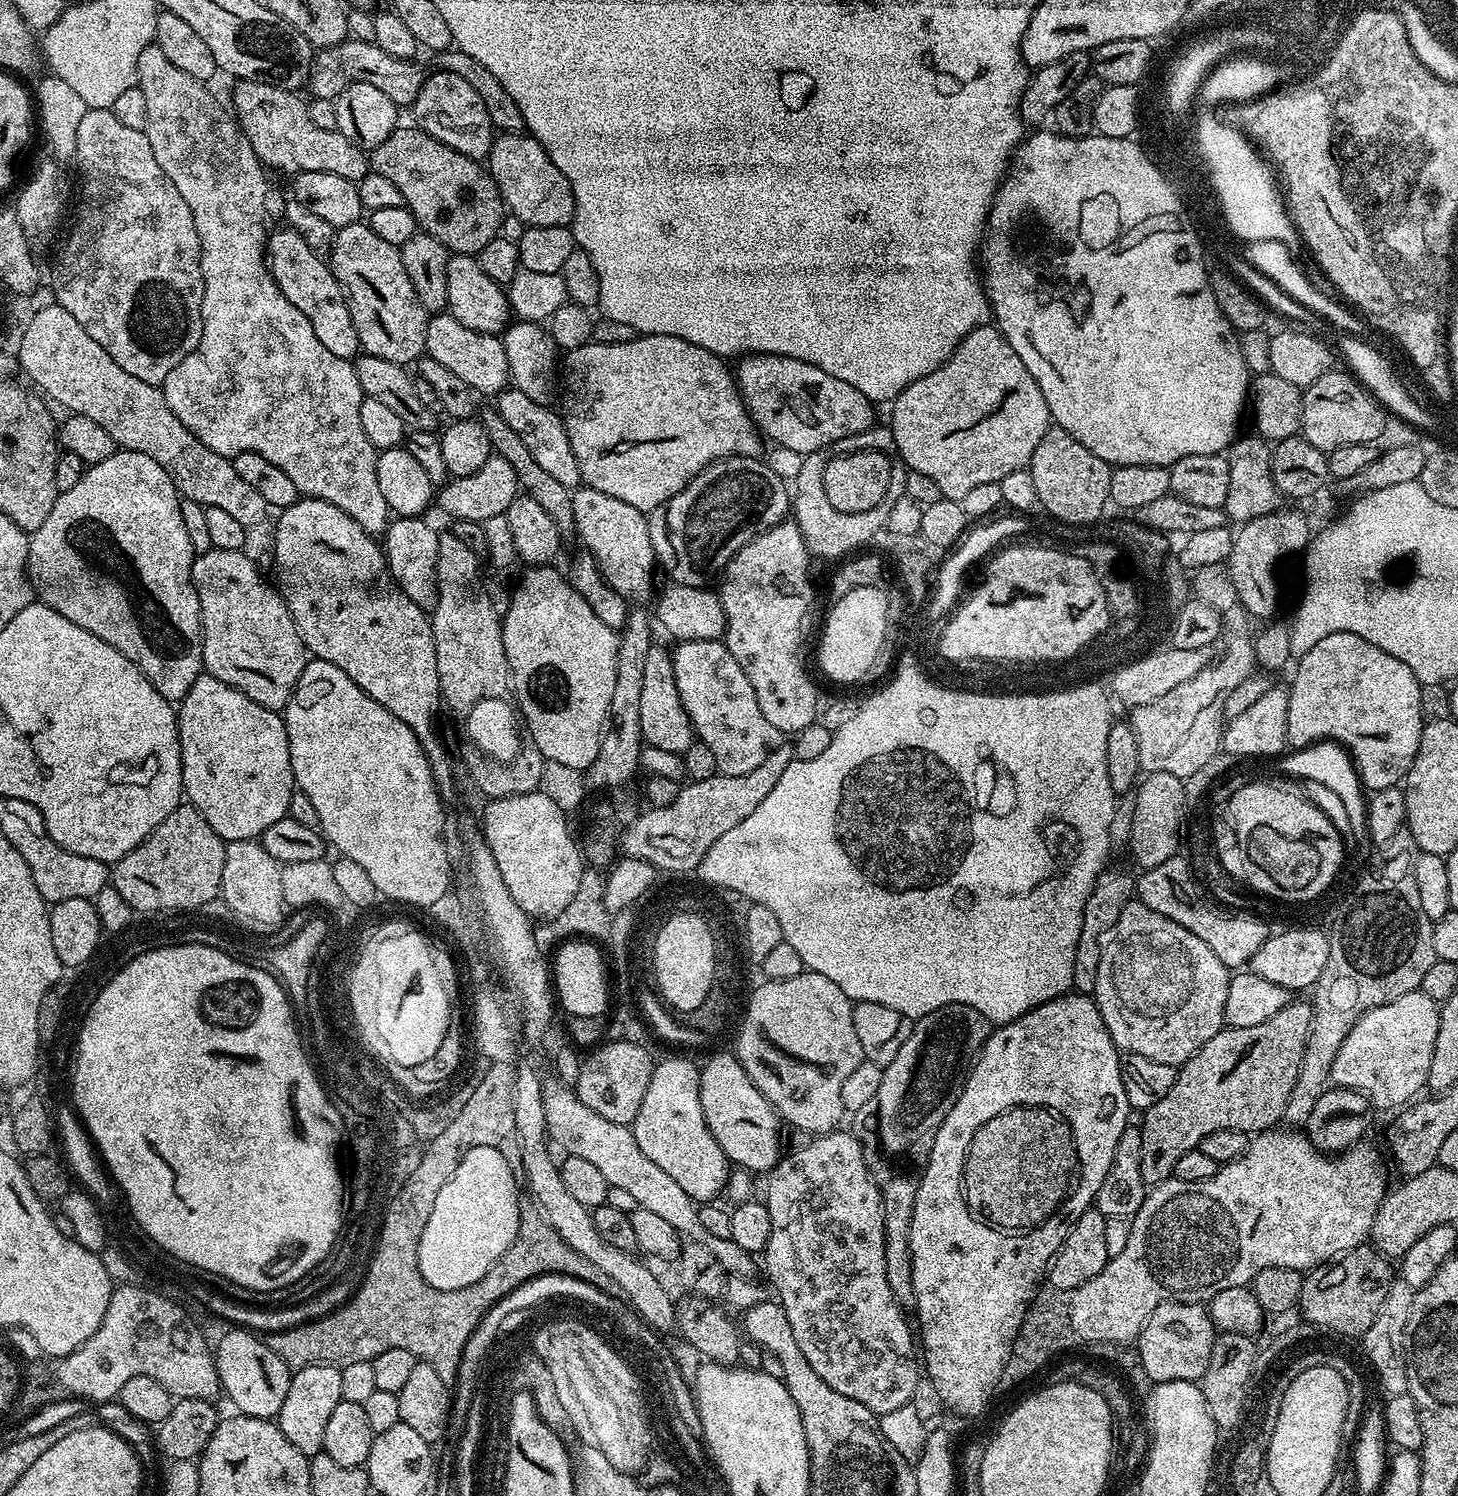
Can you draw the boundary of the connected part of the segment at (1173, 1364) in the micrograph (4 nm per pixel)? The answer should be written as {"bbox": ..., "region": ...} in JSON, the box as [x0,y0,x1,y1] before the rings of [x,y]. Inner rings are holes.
{"bbox":[1138,1304,1218,1384],"region":[[[1159,1304],[1150,1314],[1138,1337],[1138,1357],[1146,1374],[1156,1384],[1171,1380],[1199,1382],[1210,1362],[1217,1335],[1218,1329],[1204,1304]]]}

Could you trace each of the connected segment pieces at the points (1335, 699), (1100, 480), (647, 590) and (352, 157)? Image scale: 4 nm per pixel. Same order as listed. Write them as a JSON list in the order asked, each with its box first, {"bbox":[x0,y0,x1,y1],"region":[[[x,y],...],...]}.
[{"bbox":[1286,632,1426,793],"region":[[[1339,632],[1338,634],[1330,634],[1330,638],[1322,638],[1322,642],[1318,642],[1318,646],[1314,646],[1314,650],[1310,650],[1304,656],[1299,657],[1296,673],[1292,676],[1292,684],[1288,688],[1288,697],[1290,698],[1290,710],[1286,718],[1286,730],[1288,731],[1288,743],[1293,749],[1307,748],[1309,744],[1317,742],[1335,742],[1343,746],[1348,755],[1351,756],[1353,764],[1356,766],[1357,772],[1360,773],[1360,783],[1369,793],[1378,790],[1386,790],[1387,788],[1397,787],[1408,775],[1410,766],[1414,762],[1414,758],[1418,754],[1418,742],[1422,738],[1422,730],[1426,723],[1422,710],[1420,709],[1420,679],[1414,674],[1414,670],[1410,670],[1410,666],[1406,666],[1406,662],[1398,662],[1398,658],[1394,658],[1394,654],[1386,654],[1386,650],[1378,650],[1378,646],[1366,642],[1366,638],[1358,638],[1358,634],[1346,634]]]},{"bbox":[1028,426,1113,525],"region":[[[1049,426],[1042,434],[1042,442],[1034,449],[1034,458],[1028,463],[1028,473],[1034,478],[1038,490],[1038,504],[1056,520],[1064,524],[1095,525],[1104,507],[1109,507],[1110,474],[1113,465],[1102,462],[1098,454],[1090,454],[1078,438],[1070,438],[1066,430]]]},{"bbox":[572,486,658,602],"region":[[[581,486],[572,492],[572,505],[576,536],[584,543],[581,545],[598,562],[600,573],[606,578],[606,582],[610,582],[610,586],[614,586],[614,590],[618,590],[618,594],[622,594],[629,602],[644,602],[640,600],[646,599],[648,595],[651,597],[652,571],[657,571],[658,565],[654,546],[650,542],[648,516],[634,510],[634,506],[626,506],[626,502],[618,502],[618,498],[610,498],[610,494],[602,494],[602,490],[594,490],[587,486]]]},{"bbox":[231,80,369,182],"region":[[[236,80],[233,85],[231,111],[261,164],[269,169],[281,168],[289,174],[338,174],[338,178],[353,182],[368,176],[369,153],[350,142],[346,134],[336,130],[318,130],[318,126],[310,122],[305,97],[300,97],[293,89],[282,88],[279,84],[267,84],[261,80]]]}]

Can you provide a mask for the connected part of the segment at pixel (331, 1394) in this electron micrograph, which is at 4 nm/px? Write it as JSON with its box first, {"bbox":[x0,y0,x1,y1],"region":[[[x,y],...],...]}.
{"bbox":[278,1364,342,1458],"region":[[[315,1364],[292,1372],[290,1390],[286,1390],[286,1402],[282,1402],[278,1423],[282,1434],[286,1434],[287,1440],[302,1450],[304,1456],[311,1458],[324,1451],[326,1421],[334,1406],[338,1406],[341,1394],[342,1374],[333,1364]]]}

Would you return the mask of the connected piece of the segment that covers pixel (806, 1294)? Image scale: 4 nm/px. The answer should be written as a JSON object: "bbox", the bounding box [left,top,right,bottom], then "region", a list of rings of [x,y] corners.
{"bbox":[762,1130,922,1417],"region":[[[833,1130],[817,1135],[810,1146],[802,1149],[791,1149],[787,1154],[781,1155],[780,1161],[774,1165],[772,1171],[767,1173],[768,1180],[768,1217],[770,1218],[770,1238],[766,1242],[762,1259],[764,1259],[764,1272],[776,1291],[775,1299],[782,1306],[787,1320],[790,1322],[790,1330],[794,1330],[794,1338],[798,1341],[798,1347],[810,1366],[814,1366],[814,1374],[826,1382],[838,1394],[846,1394],[846,1398],[854,1398],[854,1402],[862,1402],[877,1417],[890,1414],[898,1410],[904,1404],[909,1403],[916,1392],[916,1383],[922,1380],[922,1372],[916,1369],[918,1356],[912,1353],[912,1340],[914,1344],[914,1328],[908,1325],[904,1317],[901,1301],[890,1290],[890,1282],[886,1282],[886,1246],[884,1245],[884,1211],[882,1210],[882,1198],[870,1170],[866,1166],[864,1148],[851,1131],[840,1132]]]}

